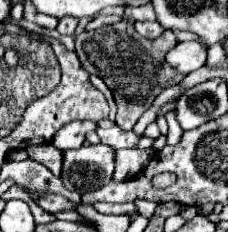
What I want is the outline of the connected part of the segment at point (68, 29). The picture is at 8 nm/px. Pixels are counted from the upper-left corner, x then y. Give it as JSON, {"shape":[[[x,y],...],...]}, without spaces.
{"shape":[[[61,18],[59,26],[57,26],[57,32],[61,36],[73,36],[75,28],[77,28],[77,20],[75,18]]]}

